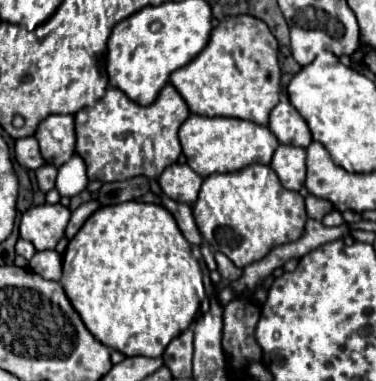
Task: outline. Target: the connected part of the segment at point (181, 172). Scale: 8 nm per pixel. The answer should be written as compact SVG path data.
M171 164L159 176L159 184L165 196L177 202L193 204L197 200L203 178L195 174L187 164Z

